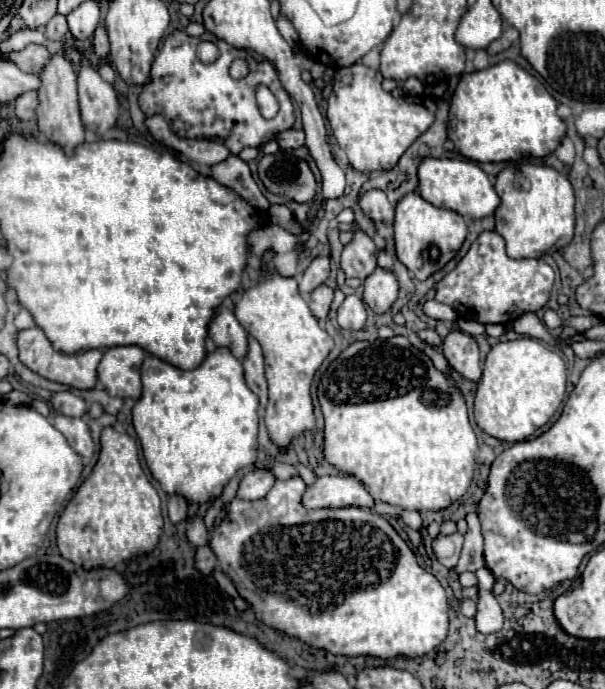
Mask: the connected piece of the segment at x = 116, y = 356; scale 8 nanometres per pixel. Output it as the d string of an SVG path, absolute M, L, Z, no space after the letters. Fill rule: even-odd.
M138 346L110 348L98 366L98 380L110 396L138 400L142 396L140 368L144 358L146 352Z

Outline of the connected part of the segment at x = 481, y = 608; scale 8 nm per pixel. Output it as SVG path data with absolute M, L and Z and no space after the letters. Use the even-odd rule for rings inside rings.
M488 568L476 570L476 578L478 578L478 612L474 616L476 628L484 634L498 632L504 624L504 614L492 592L496 580Z

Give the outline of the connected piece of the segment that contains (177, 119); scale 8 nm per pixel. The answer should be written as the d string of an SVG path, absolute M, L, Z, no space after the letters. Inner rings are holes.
M174 30L162 44L158 56L152 62L152 80L140 92L140 108L146 116L162 114L168 120L172 132L182 138L208 138L220 140L230 152L240 152L246 146L262 146L268 140L276 138L278 132L284 132L294 126L294 104L290 94L278 80L274 66L264 60L256 62L246 50L238 50L224 40L218 40L212 32L204 32L194 38L184 30ZM202 40L210 40L220 48L220 58L216 64L204 64L196 56L196 46ZM234 58L246 58L250 62L250 74L242 80L234 80L228 74L230 62ZM266 84L280 102L280 112L272 120L262 118L256 100L254 88Z

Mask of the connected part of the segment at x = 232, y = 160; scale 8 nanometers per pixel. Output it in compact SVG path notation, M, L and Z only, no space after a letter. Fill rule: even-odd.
M228 156L224 162L212 166L212 178L218 180L220 184L224 184L224 186L236 190L256 210L262 210L262 212L268 210L270 202L264 198L258 184L254 182L248 164L244 160L240 160L238 156Z

